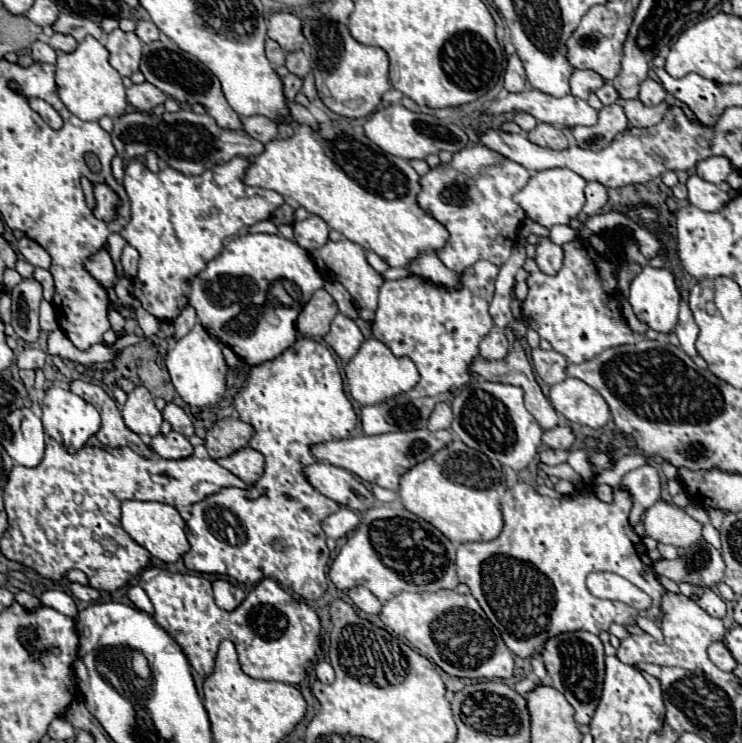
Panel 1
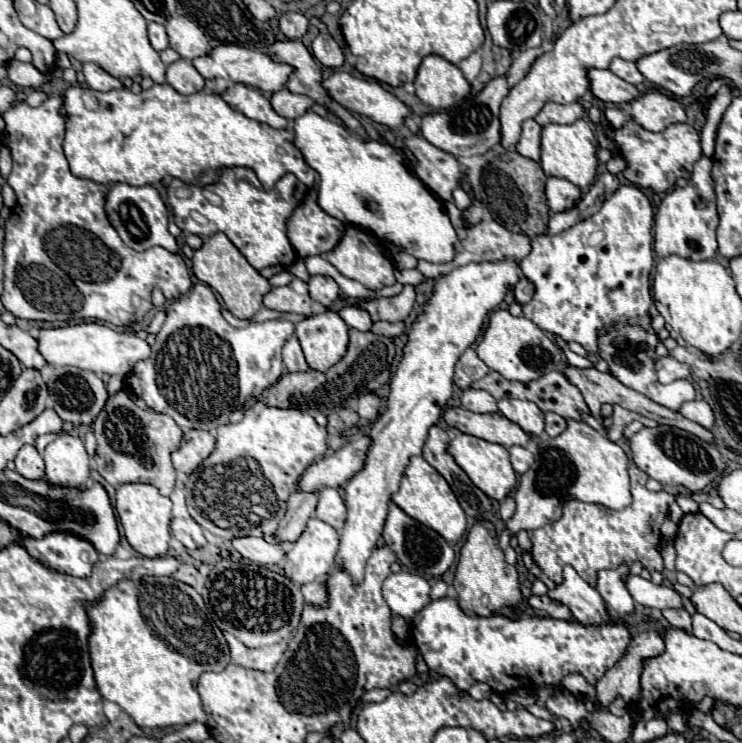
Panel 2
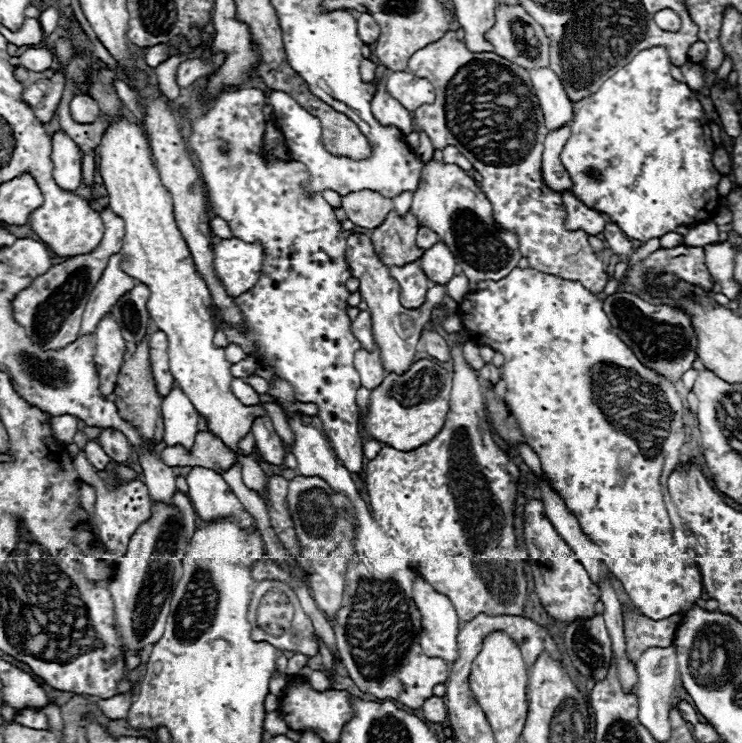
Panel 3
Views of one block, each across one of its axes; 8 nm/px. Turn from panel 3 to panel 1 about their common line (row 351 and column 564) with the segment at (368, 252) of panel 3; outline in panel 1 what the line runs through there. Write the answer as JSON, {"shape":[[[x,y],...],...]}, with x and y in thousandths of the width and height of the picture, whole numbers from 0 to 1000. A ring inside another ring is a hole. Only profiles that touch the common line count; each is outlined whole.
{"shape":[[[763,509],[760,514],[747,517],[739,536],[749,555],[776,571],[811,576],[822,563],[822,552],[814,536],[779,509]]]}

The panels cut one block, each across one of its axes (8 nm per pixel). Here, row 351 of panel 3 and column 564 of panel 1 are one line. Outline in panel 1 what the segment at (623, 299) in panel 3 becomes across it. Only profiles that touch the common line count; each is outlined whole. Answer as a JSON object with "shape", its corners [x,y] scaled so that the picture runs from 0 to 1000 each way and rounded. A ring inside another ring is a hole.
{"shape":[[[760,851],[757,856],[747,856],[736,861],[730,872],[733,896],[744,913],[744,923],[760,934],[760,939],[774,950],[776,956],[776,972],[779,974],[795,974],[809,934],[811,934],[811,918],[814,918],[814,872],[803,853],[798,851]]]}

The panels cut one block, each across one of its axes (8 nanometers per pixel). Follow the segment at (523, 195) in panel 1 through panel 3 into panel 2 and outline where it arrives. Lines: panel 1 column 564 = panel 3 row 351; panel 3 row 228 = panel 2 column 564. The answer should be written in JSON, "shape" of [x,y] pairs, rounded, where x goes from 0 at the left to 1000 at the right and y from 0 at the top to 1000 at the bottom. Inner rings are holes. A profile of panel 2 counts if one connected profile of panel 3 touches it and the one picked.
{"shape":[[[776,162],[774,167],[765,167],[765,170],[739,167],[730,172],[730,215],[728,215],[728,221],[730,221],[730,229],[736,231],[736,237],[760,240],[779,253],[792,253],[806,229],[803,202],[806,202],[806,191],[790,162]]]}

